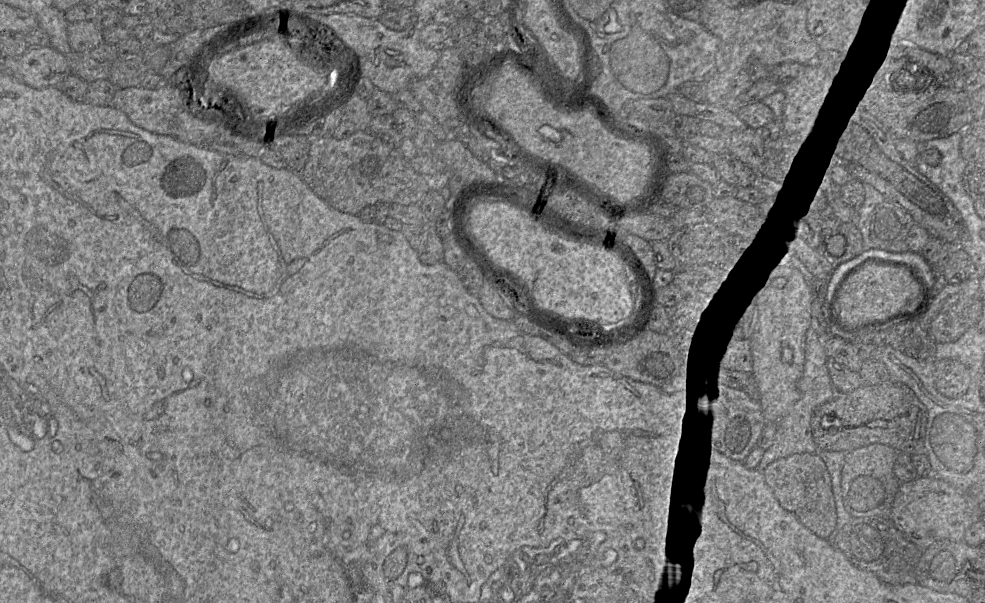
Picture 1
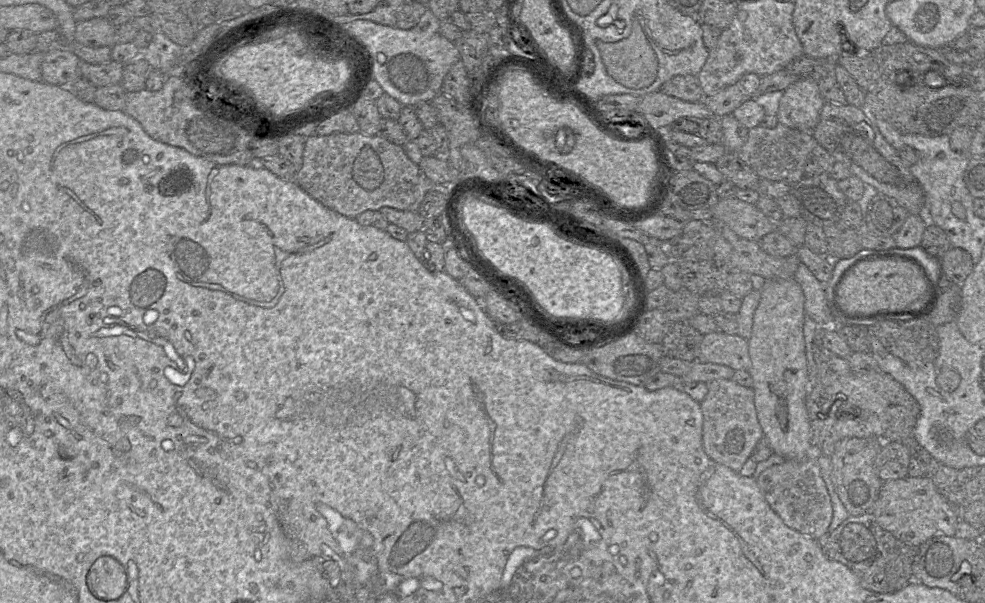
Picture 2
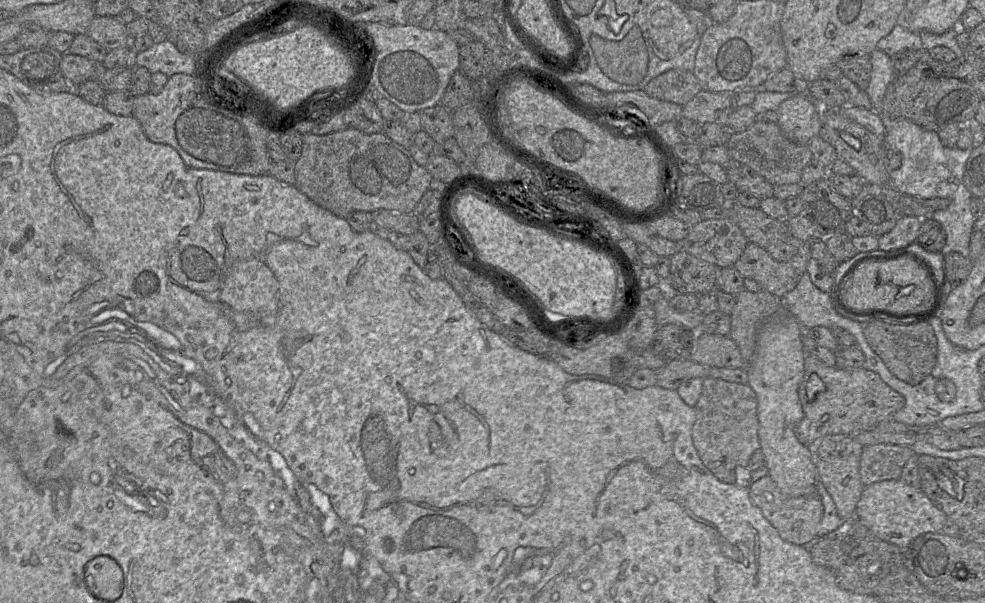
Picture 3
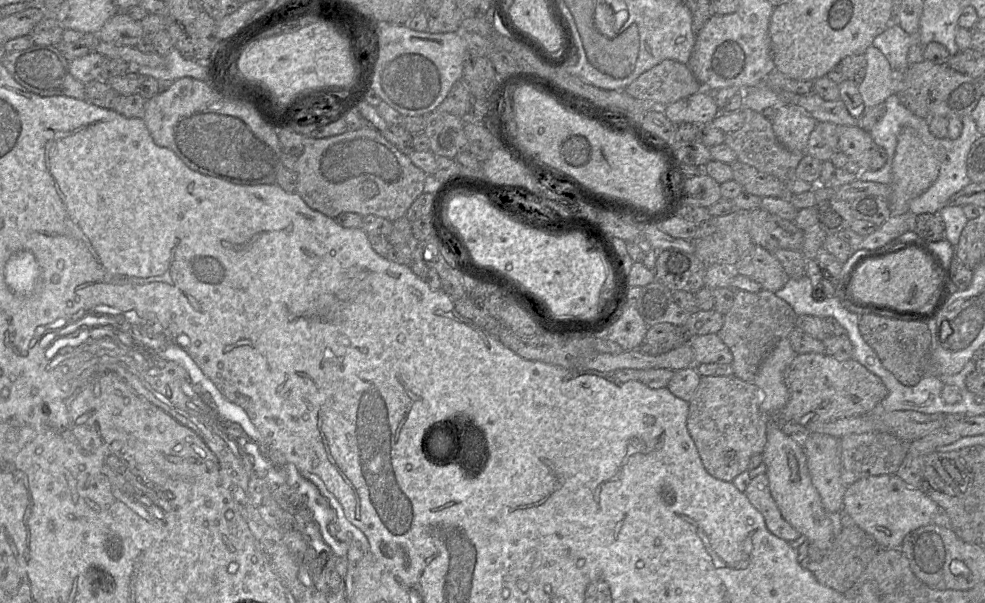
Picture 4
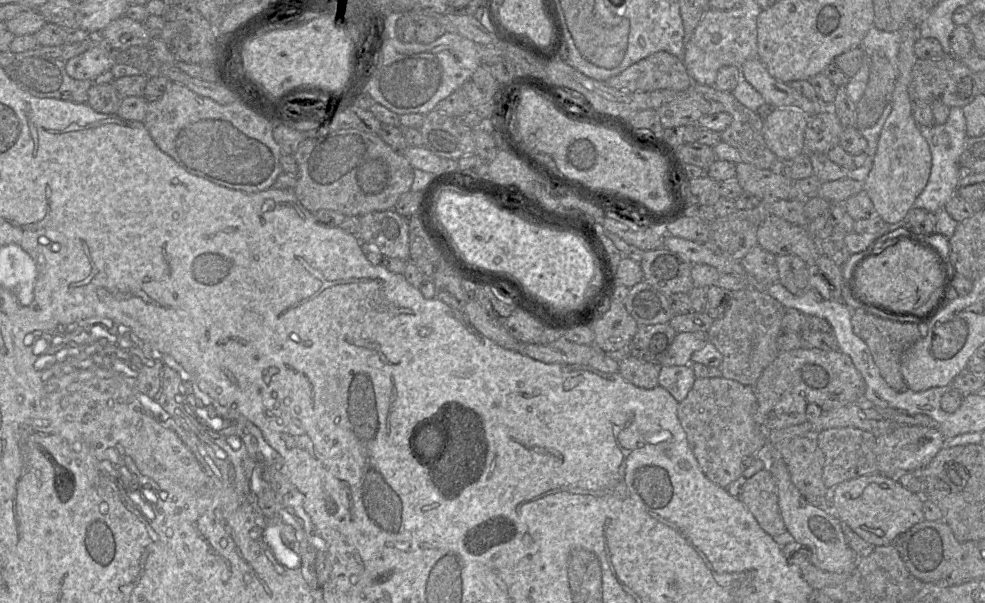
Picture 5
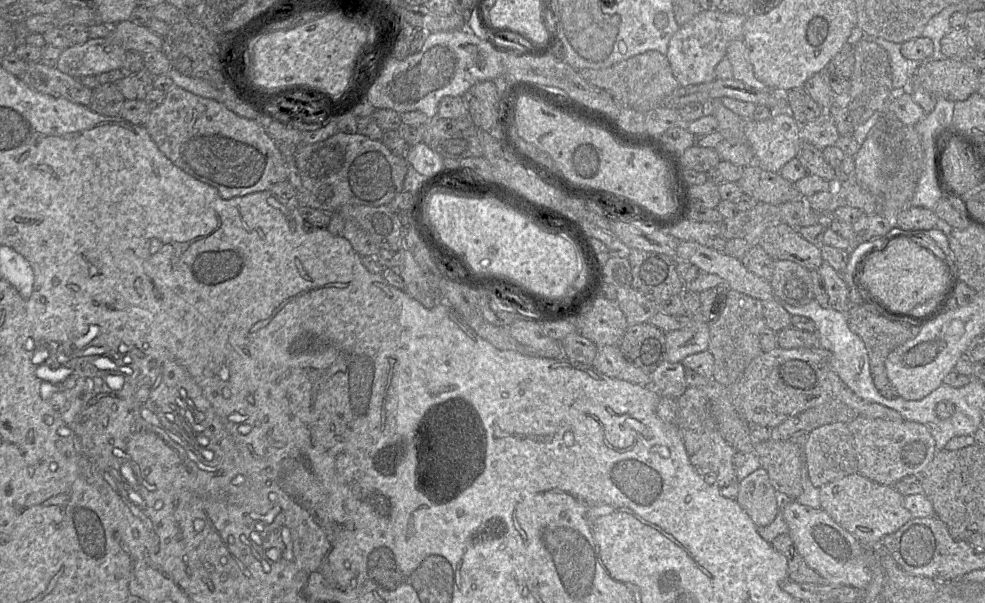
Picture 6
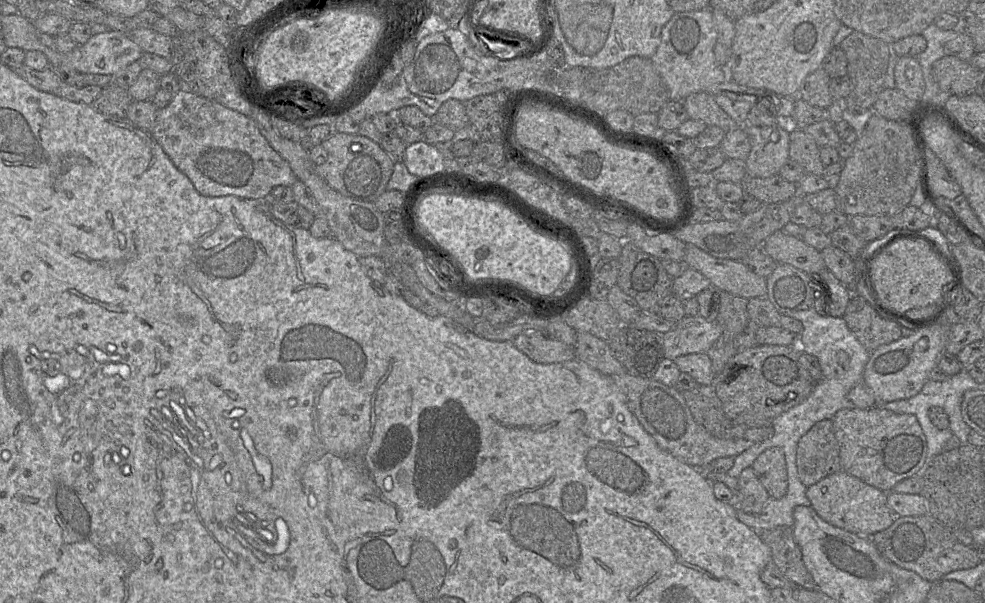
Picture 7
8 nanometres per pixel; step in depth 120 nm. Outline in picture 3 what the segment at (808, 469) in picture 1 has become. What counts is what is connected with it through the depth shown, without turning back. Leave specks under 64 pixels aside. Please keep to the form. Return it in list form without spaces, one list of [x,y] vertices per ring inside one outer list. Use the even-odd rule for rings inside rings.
[[[769,475],[751,483],[748,488],[752,503],[778,531],[780,537],[792,544],[803,545],[818,537],[818,527],[823,517],[823,504],[817,493],[790,497],[784,494]]]

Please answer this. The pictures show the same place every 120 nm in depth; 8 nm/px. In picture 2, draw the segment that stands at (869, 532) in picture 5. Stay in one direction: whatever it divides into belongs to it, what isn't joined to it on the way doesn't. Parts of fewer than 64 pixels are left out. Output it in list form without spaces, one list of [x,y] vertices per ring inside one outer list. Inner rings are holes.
[[[930,477],[885,481],[870,514],[882,529],[914,547],[934,536],[954,536],[960,521],[954,507],[939,493]]]

